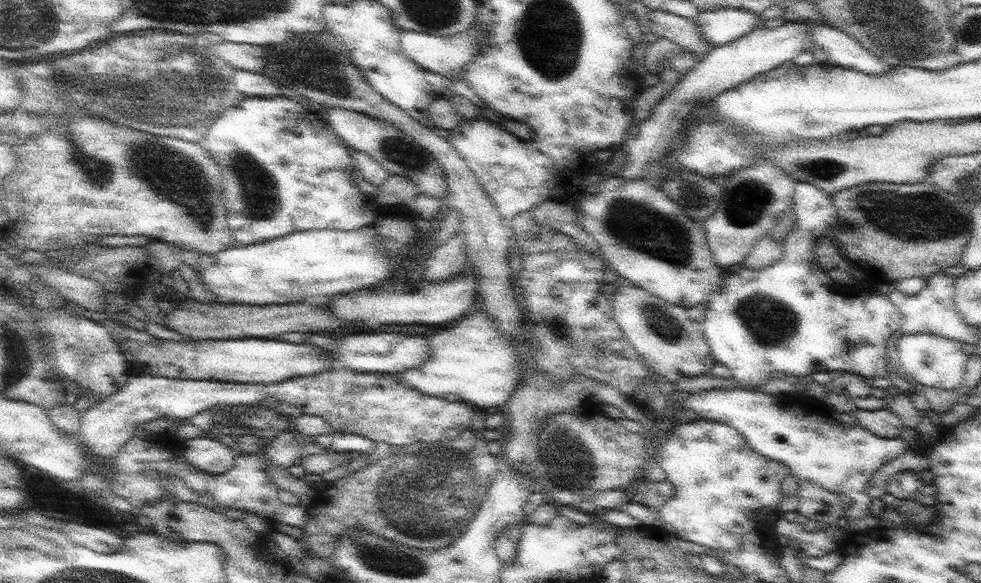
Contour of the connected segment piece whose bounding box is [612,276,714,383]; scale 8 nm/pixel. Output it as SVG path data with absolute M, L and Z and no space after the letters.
M621 276L617 278L616 284L618 292L612 300L613 315L655 376L660 375L668 383L674 383L683 376L710 373L710 369L714 367L714 355L706 340L703 323L692 320L687 308L668 304Z

